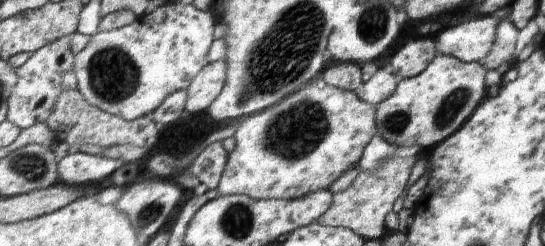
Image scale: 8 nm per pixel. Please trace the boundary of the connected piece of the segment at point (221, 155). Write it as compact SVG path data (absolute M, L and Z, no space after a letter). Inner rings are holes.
M216 140L212 144L208 144L206 148L202 148L200 154L192 160L187 169L202 184L205 184L208 190L214 190L219 185L228 156L229 154L222 147L222 140Z

